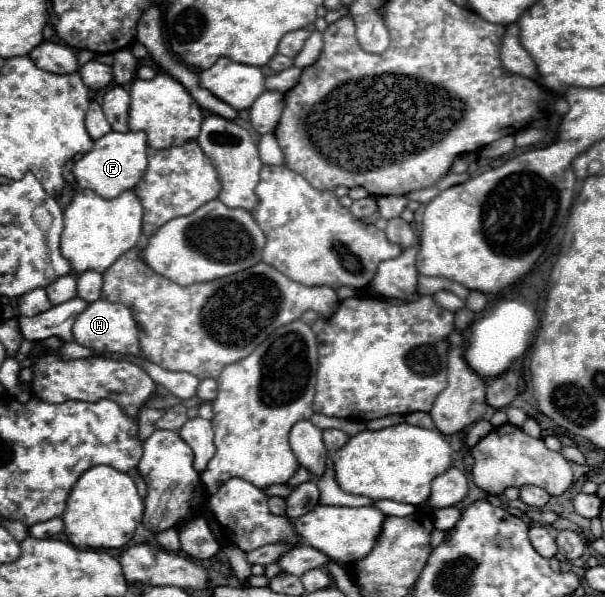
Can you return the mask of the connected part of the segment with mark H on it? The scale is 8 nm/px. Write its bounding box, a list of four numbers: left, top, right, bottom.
[73,300,141,356]

